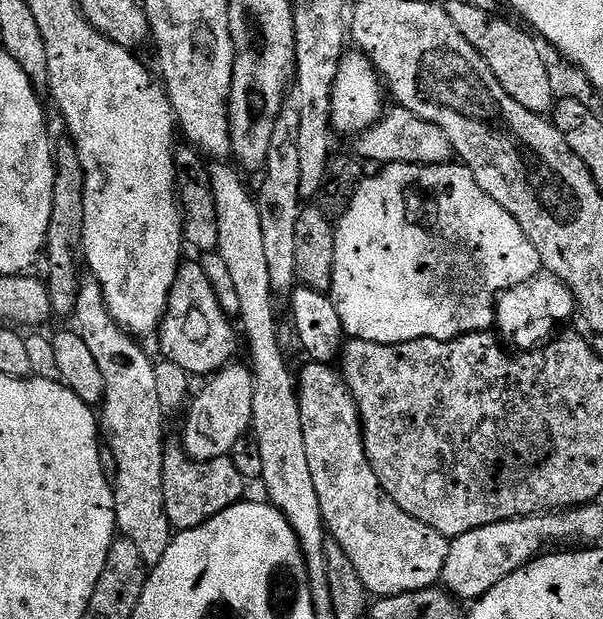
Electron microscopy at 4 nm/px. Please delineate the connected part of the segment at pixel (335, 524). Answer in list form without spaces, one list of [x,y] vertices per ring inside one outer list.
[[[308,361],[306,365],[297,374],[301,432],[305,432],[305,456],[309,456],[309,472],[313,475],[313,488],[317,488],[317,500],[321,500],[323,525],[327,527],[328,535],[343,549],[345,556],[349,556],[368,595],[388,598],[405,592],[428,590],[442,579],[448,539],[441,537],[433,528],[421,524],[421,520],[397,508],[385,488],[381,488],[363,447],[359,409],[355,407],[342,373],[326,362]]]

